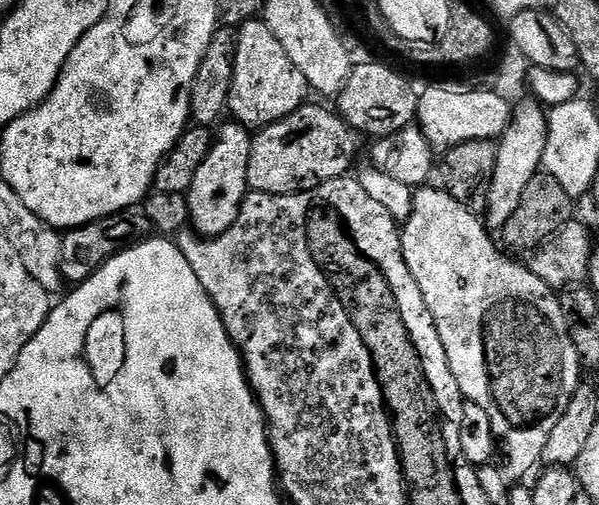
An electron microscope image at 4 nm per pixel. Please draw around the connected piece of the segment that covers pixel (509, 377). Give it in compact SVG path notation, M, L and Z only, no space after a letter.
M423 185L414 191L414 200L412 201L412 213L401 224L400 234L402 237L402 252L404 261L416 277L420 285L420 293L424 293L424 305L432 313L436 321L436 329L440 333L440 341L444 345L444 353L448 357L448 365L452 369L452 377L456 377L456 385L460 385L463 400L480 405L484 413L488 413L488 421L492 421L492 433L500 447L500 455L506 458L504 470L507 479L511 481L522 481L526 474L542 463L542 454L544 445L548 445L548 436L552 429L564 417L564 409L568 409L568 401L572 401L572 393L576 393L580 382L580 364L575 345L572 343L572 337L569 336L569 327L565 321L563 309L559 296L536 273L530 271L529 266L517 263L501 246L494 244L495 236L488 230L485 222L475 212L469 211L456 197L452 197L445 189L438 185Z

